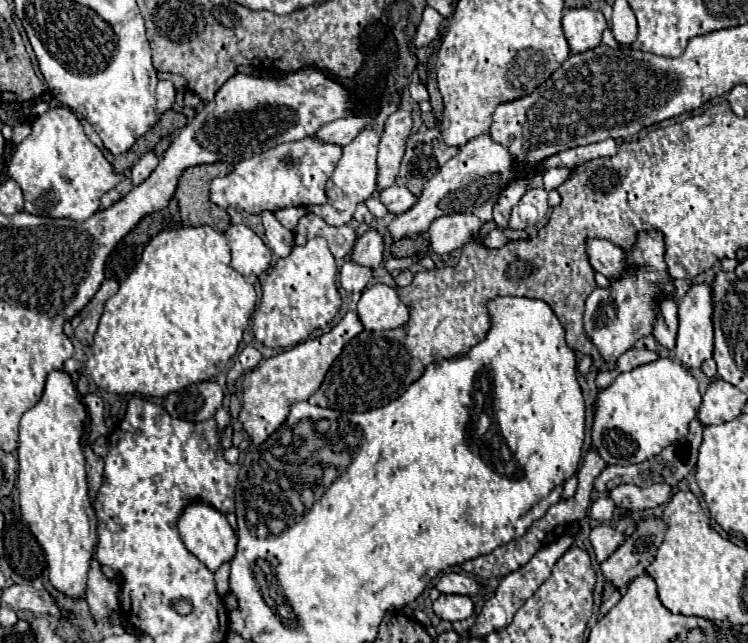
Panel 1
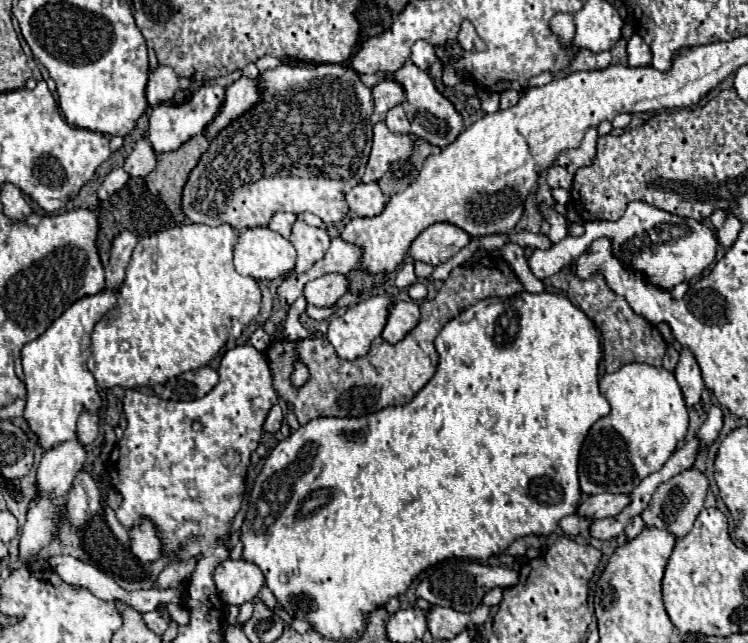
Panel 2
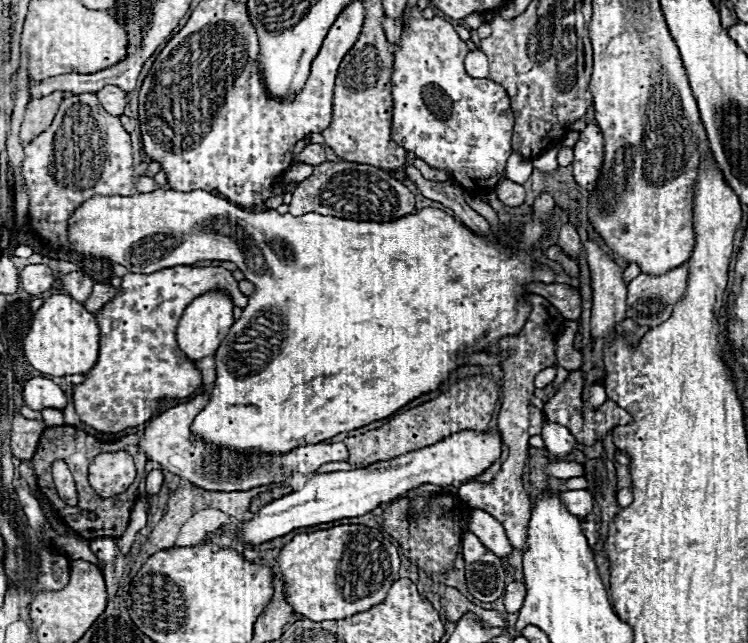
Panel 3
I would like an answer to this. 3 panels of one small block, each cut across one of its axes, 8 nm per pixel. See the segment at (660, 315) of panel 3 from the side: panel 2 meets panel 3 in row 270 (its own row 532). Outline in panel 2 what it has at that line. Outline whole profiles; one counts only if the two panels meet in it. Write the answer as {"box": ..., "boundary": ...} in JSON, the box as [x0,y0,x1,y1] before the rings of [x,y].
{"box":[642,468,708,540],"boundary":[[[688,468],[680,474],[676,474],[674,478],[662,482],[656,488],[656,492],[652,494],[648,508],[642,512],[644,528],[662,528],[662,530],[668,530],[676,540],[684,538],[692,530],[694,520],[704,506],[706,492],[708,492],[708,478],[694,468]]]}

